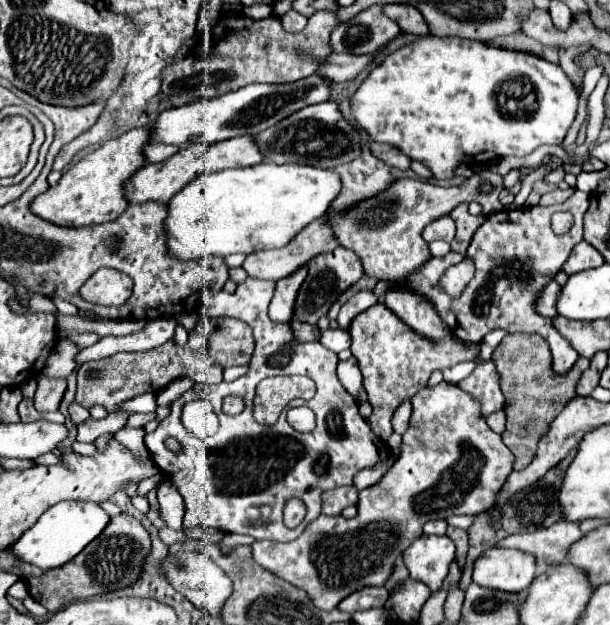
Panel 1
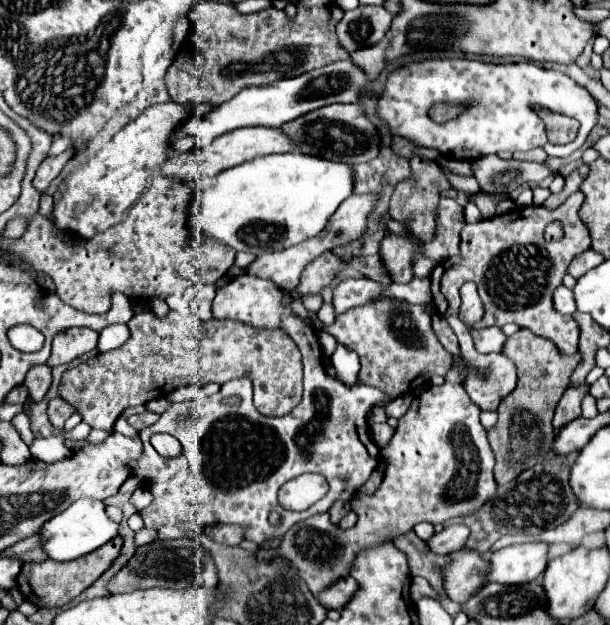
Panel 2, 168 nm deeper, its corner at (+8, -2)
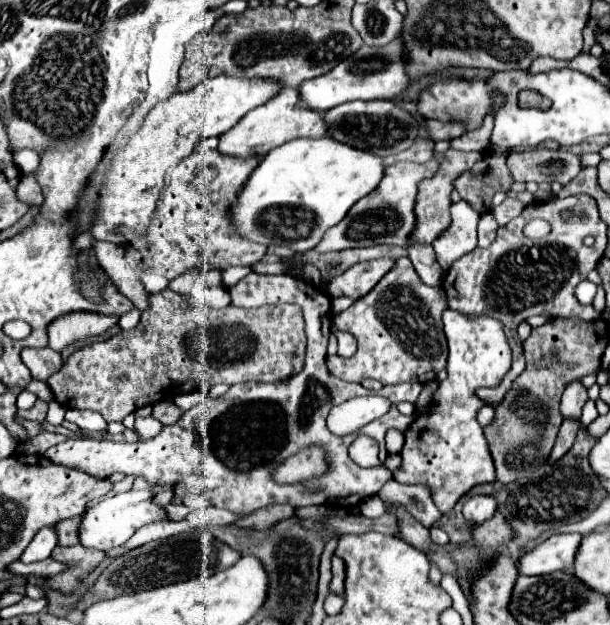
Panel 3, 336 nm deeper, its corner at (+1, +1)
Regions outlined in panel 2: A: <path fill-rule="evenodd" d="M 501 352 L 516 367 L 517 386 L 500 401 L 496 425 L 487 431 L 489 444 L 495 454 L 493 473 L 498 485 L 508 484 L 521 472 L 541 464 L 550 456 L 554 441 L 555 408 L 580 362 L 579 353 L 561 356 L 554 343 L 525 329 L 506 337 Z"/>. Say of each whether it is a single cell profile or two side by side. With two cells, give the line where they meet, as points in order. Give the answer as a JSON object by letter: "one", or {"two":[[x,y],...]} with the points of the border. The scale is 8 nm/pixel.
{"A":"one"}

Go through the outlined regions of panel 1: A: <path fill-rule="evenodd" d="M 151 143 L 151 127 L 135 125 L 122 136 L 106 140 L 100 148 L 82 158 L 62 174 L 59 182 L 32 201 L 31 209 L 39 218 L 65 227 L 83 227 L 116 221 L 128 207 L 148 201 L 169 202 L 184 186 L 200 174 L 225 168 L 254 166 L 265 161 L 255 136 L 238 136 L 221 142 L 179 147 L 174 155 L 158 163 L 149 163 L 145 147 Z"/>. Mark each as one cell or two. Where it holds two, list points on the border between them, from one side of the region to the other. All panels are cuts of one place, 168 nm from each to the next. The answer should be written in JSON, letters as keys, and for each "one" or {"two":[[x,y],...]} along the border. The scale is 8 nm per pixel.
{"A":{"two":[[149,163],[140,167],[123,184],[124,196],[130,205]]}}

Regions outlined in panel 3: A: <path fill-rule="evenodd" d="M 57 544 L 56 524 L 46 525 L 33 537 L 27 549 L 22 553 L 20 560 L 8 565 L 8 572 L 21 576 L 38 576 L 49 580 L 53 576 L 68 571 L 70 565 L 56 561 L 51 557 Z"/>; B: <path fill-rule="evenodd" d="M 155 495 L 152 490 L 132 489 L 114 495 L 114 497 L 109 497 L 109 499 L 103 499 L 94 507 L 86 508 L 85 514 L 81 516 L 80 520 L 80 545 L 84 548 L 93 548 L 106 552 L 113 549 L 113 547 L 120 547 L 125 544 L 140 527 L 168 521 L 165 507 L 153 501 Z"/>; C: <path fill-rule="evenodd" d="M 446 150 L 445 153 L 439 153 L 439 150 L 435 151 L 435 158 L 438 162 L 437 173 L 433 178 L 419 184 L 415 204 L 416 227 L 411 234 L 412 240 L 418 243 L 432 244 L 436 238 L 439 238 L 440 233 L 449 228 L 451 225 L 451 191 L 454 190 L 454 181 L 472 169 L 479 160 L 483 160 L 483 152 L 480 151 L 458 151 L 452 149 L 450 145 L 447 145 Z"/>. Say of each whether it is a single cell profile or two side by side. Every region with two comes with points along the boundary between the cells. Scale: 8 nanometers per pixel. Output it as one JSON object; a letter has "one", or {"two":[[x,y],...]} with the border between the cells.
{"A":{"two":[[50,556],[27,563],[20,560]]},"B":"one","C":"one"}

